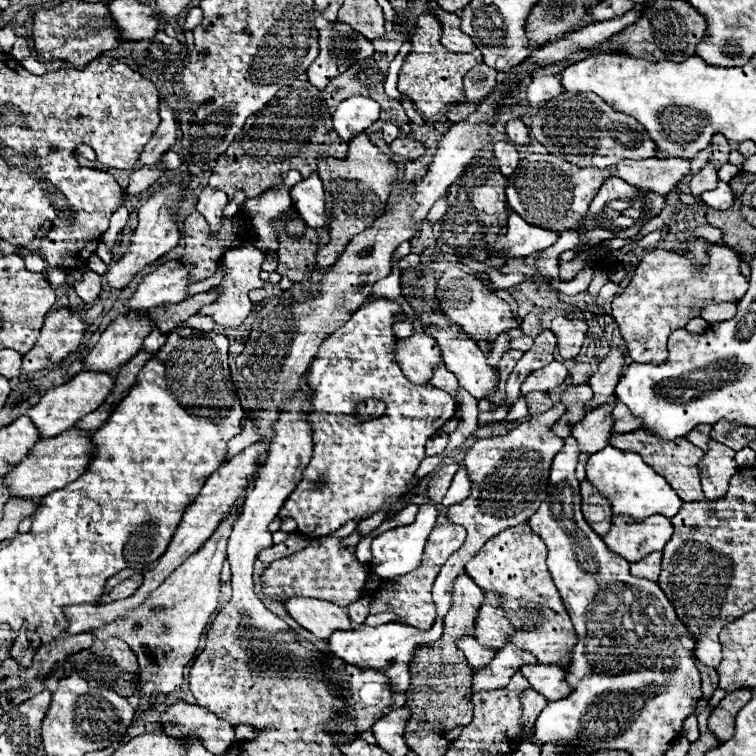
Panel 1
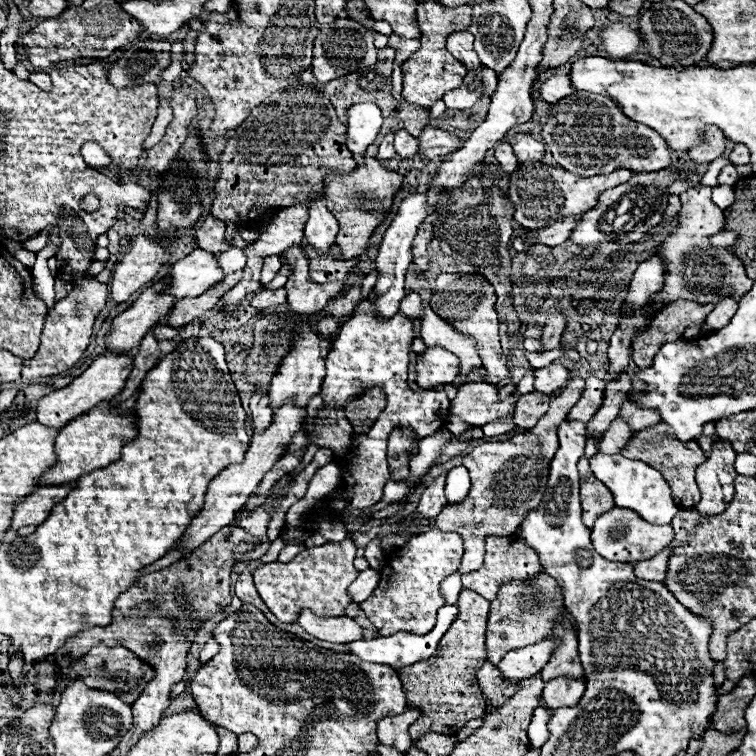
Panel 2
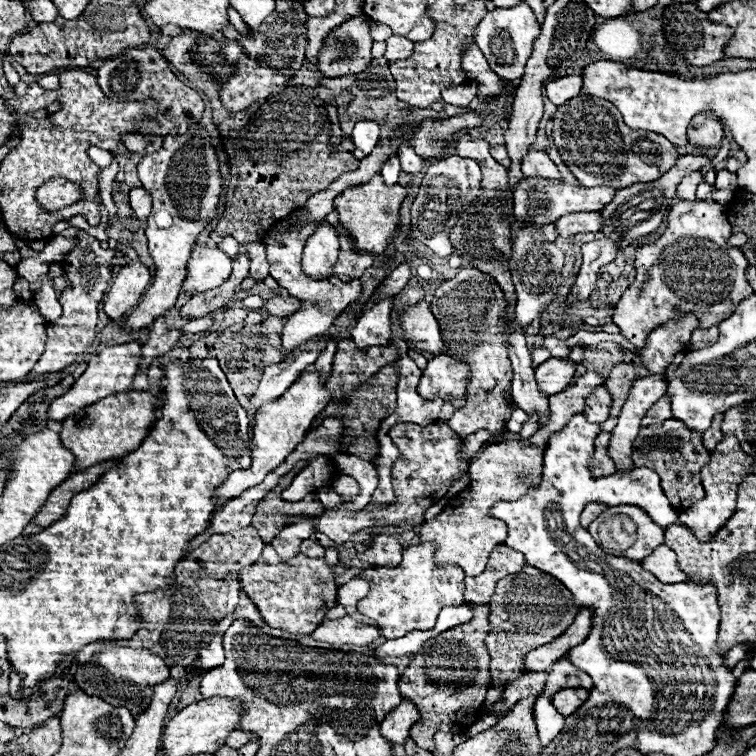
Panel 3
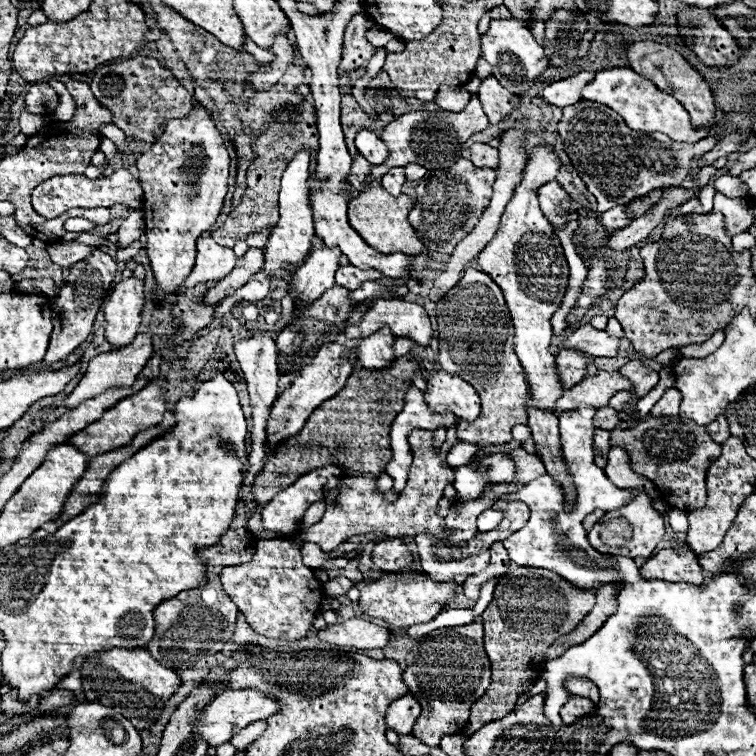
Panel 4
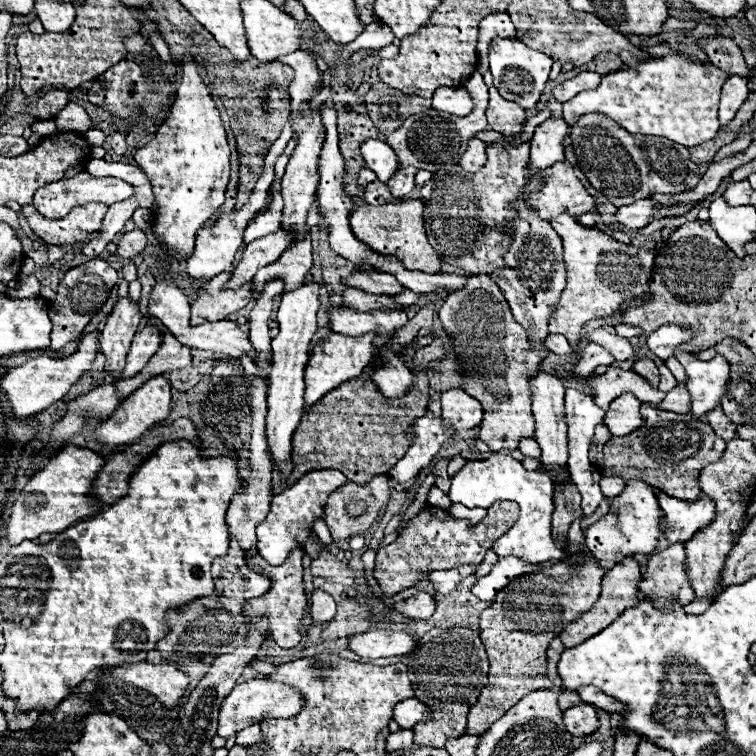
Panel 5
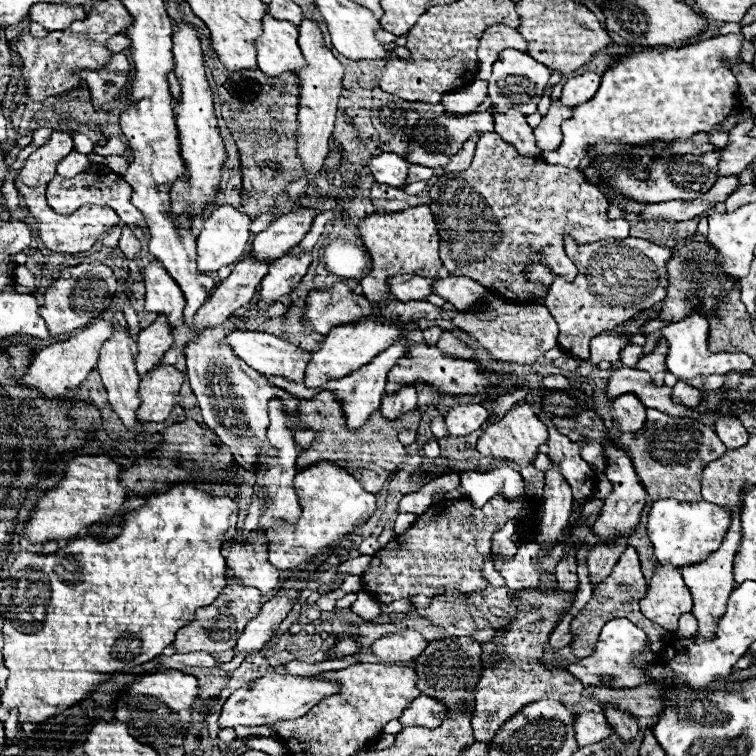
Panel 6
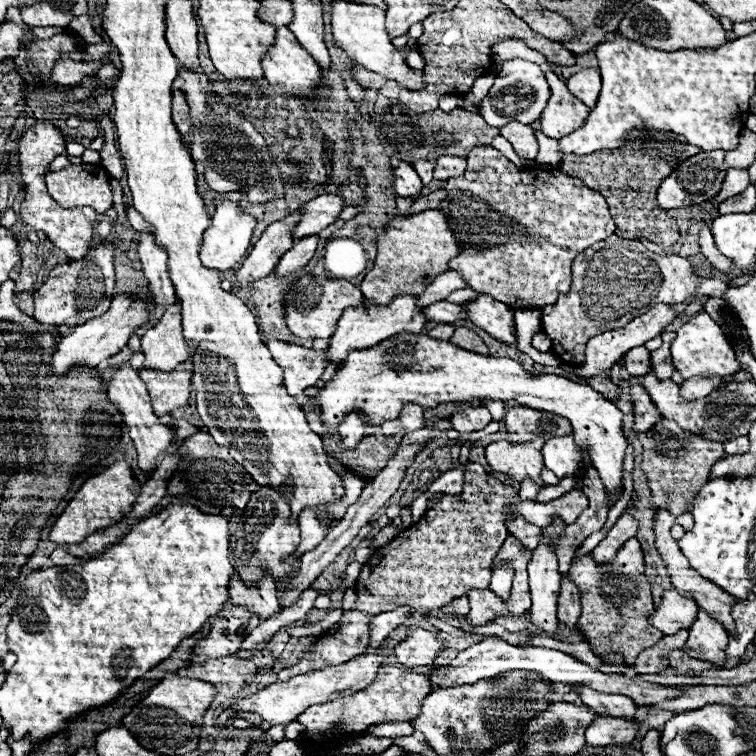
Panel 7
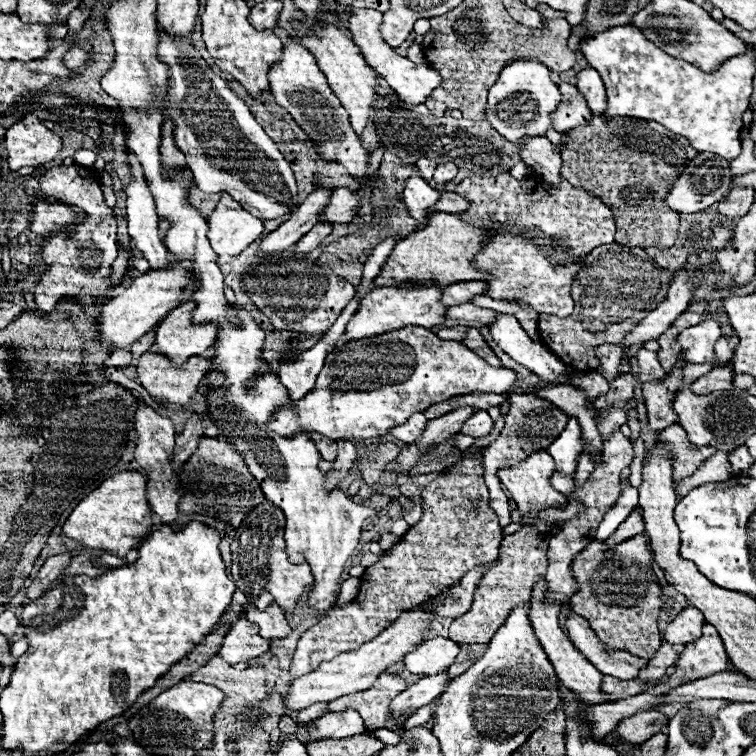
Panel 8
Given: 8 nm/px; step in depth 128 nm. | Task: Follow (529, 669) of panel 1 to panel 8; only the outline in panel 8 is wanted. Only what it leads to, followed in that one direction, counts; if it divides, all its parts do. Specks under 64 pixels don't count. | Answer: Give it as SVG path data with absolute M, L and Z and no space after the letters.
M648 710L648 712L638 712L630 718L624 718L616 730L618 736L630 744L642 744L650 740L654 734L662 732L664 726L668 724L668 718L658 712L658 710Z

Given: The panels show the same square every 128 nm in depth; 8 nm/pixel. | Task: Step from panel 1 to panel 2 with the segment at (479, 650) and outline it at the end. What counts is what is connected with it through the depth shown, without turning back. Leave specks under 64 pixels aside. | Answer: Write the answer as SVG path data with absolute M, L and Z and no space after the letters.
M488 660L480 666L476 676L478 676L480 688L492 708L500 708L500 704L504 704L504 700L508 700L508 696L512 696L518 688L518 684L506 682L506 678L502 678L500 670L492 668L492 664Z

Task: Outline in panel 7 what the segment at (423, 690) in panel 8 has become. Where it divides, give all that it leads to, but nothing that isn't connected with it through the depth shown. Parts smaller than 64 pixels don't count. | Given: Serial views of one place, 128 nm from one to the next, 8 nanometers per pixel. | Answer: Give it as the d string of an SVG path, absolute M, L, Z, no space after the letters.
M486 636L484 642L478 642L476 646L458 652L454 662L450 666L442 668L428 668L428 680L430 688L454 688L462 684L476 684L482 678L494 678L498 672L506 670L534 670L540 674L546 674L546 680L550 682L564 682L564 684L588 684L594 690L600 692L620 692L628 696L636 706L648 706L648 704L660 704L664 700L672 700L676 696L682 696L682 692L676 686L660 686L660 684L648 684L648 682L632 682L628 676L616 676L616 674L604 674L598 670L592 670L588 664L578 662L576 658L550 650L550 648L534 648L534 646L512 646L504 642L498 636Z

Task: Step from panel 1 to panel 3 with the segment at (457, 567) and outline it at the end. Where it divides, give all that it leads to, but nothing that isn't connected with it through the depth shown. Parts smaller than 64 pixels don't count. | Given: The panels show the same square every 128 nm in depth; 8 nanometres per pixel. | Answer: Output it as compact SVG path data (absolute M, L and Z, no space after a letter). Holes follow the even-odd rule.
M586 372L584 376L578 376L566 390L550 396L550 412L552 422L558 420L570 420L574 414L584 412L586 398L594 392L594 388L604 386L604 376L598 372ZM552 426L540 428L530 440L510 440L500 444L490 444L474 458L468 466L470 486L452 498L444 512L420 526L420 542L436 544L436 564L456 564L466 576L476 576L484 572L490 550L506 540L506 524L502 520L490 518L488 510L500 500L518 500L530 488L536 488L542 472L542 458L548 444Z

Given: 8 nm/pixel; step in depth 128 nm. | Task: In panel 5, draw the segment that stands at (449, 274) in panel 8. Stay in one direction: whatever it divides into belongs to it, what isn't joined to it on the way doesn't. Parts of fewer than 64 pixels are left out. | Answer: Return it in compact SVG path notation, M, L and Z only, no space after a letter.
M406 200L406 202L384 204L384 206L364 204L350 214L350 226L352 226L354 236L362 244L366 244L372 252L382 254L382 256L396 256L398 260L402 260L404 268L408 270L436 274L440 272L442 260L434 252L434 248L428 244L422 210L424 210L422 200Z

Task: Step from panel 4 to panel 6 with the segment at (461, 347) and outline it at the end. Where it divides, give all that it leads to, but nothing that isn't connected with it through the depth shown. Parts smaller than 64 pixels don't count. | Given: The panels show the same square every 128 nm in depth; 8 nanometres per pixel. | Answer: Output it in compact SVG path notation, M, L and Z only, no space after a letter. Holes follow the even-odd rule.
M488 292L488 304L486 304L486 312L468 312L462 314L458 312L454 316L454 324L458 328L462 328L464 332L468 332L470 336L474 336L496 360L502 360L510 366L530 366L532 362L540 360L550 348L556 346L556 336L558 336L558 328L556 322L552 320L550 312L540 306L540 304L530 304L530 306L516 306L510 304L498 296L494 296L494 292ZM520 404L520 406L514 406L504 418L500 418L498 422L492 422L484 430L482 438L476 444L476 450L484 456L498 458L498 460L510 460L510 462L516 462L522 468L526 468L532 464L532 460L540 452L540 446L546 444L546 438L548 438L548 430L538 420L534 406L532 404Z

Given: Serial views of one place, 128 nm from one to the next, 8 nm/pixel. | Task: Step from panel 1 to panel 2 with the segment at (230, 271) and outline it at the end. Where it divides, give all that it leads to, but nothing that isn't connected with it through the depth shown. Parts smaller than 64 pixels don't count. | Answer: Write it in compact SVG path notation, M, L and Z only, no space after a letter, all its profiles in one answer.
M300 202L300 204L294 204L290 208L284 208L278 212L278 216L268 224L266 232L248 248L244 248L244 254L248 256L248 262L246 262L246 268L244 268L244 278L222 298L222 304L226 306L236 306L240 304L248 294L254 294L262 284L260 284L260 268L262 268L262 258L266 256L276 256L280 254L282 250L294 246L294 244L302 244L304 240L304 224L308 222L308 202Z

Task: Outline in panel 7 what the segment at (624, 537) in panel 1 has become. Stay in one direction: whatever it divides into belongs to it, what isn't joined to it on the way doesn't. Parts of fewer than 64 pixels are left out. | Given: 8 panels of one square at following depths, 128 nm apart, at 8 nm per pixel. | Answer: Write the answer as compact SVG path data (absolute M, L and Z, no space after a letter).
M404 332L400 336L392 336L392 340L384 340L384 344L376 344L376 348L364 348L364 352L350 352L348 360L344 360L344 368L340 372L334 370L334 374L318 386L316 394L312 396L312 402L322 410L320 416L328 428L338 428L340 420L348 416L348 412L360 412L364 416L366 424L382 424L386 420L392 420L400 416L404 404L420 404L422 408L434 408L442 402L466 402L472 398L492 398L492 400L516 400L518 404L524 404L534 410L546 410L554 412L558 416L564 416L572 422L574 440L582 450L588 450L588 456L598 470L602 482L606 484L608 492L616 492L622 488L622 460L626 452L626 436L624 436L624 414L606 398L602 398L600 392L592 390L586 384L572 382L562 376L552 374L540 374L530 376L518 362L510 358L494 358L494 356L482 356L464 348L454 346L450 340L436 340L428 334L412 336L410 332Z

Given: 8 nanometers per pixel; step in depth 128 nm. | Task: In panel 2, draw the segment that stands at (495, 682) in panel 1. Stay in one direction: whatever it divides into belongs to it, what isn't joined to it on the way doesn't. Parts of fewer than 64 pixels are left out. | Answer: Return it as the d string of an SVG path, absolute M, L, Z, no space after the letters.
M542 640L520 650L512 650L502 658L498 670L508 682L520 682L524 676L534 676L544 668L544 664L548 664L548 656L552 656L556 644L560 644L560 640Z

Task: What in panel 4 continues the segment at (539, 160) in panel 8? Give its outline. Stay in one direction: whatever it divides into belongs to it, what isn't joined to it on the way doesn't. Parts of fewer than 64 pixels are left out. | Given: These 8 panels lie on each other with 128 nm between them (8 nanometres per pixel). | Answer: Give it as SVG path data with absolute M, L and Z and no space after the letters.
M494 76L482 80L480 102L484 106L484 112L490 120L490 124L502 122L512 110L520 108L520 98L510 94L506 88L502 88L500 82Z

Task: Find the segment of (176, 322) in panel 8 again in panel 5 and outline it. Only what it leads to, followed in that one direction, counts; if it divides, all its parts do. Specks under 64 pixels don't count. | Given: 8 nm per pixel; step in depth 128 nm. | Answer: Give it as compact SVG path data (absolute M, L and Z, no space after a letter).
M156 326L142 328L132 340L130 352L126 356L126 368L124 368L122 376L132 378L134 374L138 374L148 364L148 360L158 352L160 344L162 344L162 334L158 332Z

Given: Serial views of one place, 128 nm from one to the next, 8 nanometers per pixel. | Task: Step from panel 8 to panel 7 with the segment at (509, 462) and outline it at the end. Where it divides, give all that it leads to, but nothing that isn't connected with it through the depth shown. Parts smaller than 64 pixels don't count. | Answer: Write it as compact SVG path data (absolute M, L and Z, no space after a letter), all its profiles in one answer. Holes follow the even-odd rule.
M512 406L504 416L508 442L510 444L524 444L526 440L540 438L554 438L554 436L566 436L572 428L568 420L552 414L552 412L540 412L528 406ZM514 518L508 519L506 520L506 530L530 550L534 550L539 545L541 530L531 523L519 522Z

